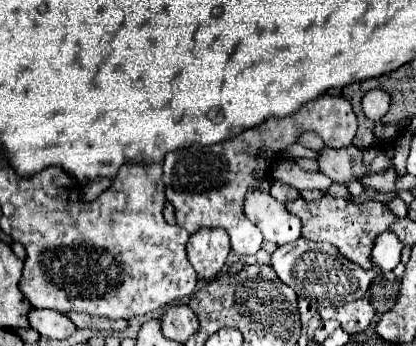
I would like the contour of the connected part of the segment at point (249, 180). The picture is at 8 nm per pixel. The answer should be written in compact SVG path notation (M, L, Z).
M323 95L299 107L295 115L289 117L269 117L261 125L243 131L239 137L215 143L215 145L191 145L165 155L163 183L165 199L175 207L177 225L195 233L203 227L221 227L231 237L231 247L239 257L255 255L261 249L261 231L245 217L241 205L249 187L259 187L269 191L271 179L257 181L257 173L269 173L271 155L265 145L283 145L283 149L297 141L305 131L315 133L337 133L337 139L351 141L357 131L357 117L343 97Z

